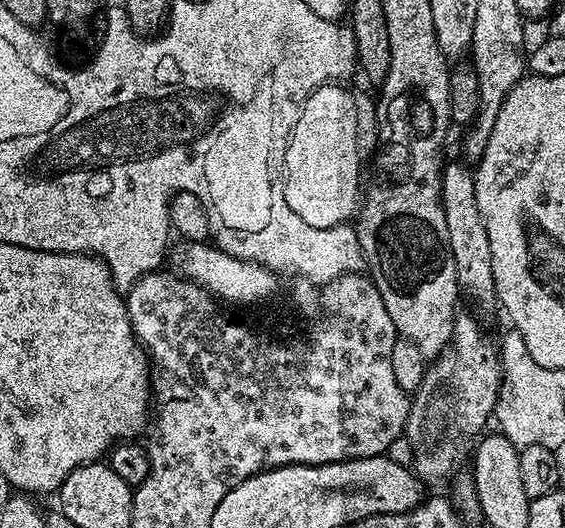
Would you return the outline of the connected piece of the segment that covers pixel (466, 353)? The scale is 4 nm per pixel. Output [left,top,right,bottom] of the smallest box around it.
[404,312,501,484]

